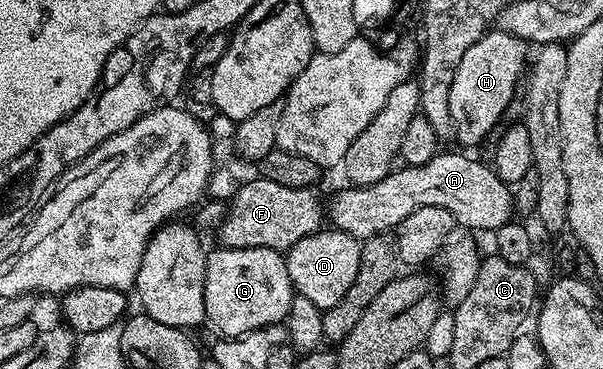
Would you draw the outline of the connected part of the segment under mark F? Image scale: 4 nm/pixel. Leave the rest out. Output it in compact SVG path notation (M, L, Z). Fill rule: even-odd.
M257 175L254 181L238 184L237 193L227 202L225 218L221 220L220 244L227 249L254 249L267 247L288 251L312 233L323 227L323 201L316 197L313 189L282 187L271 183L271 179Z

